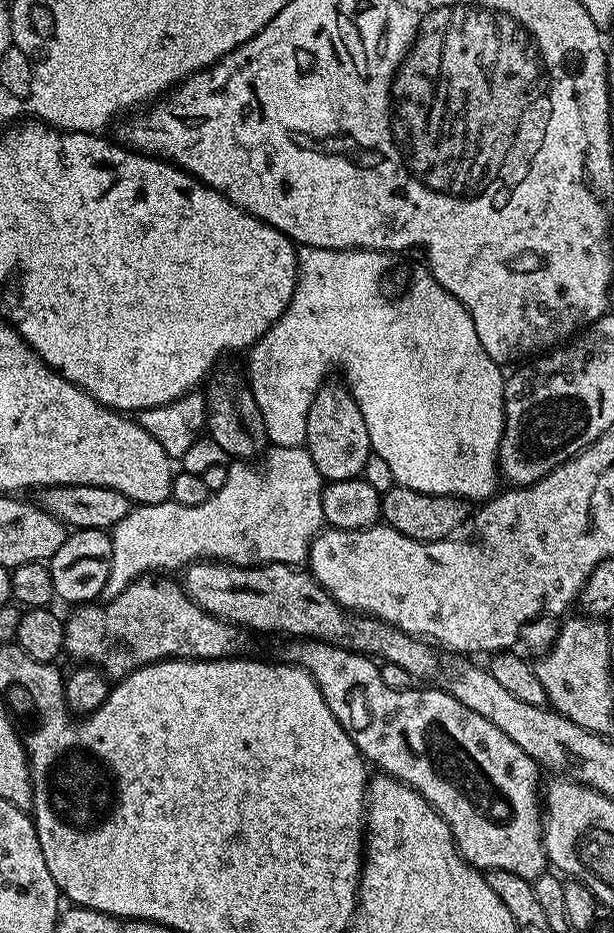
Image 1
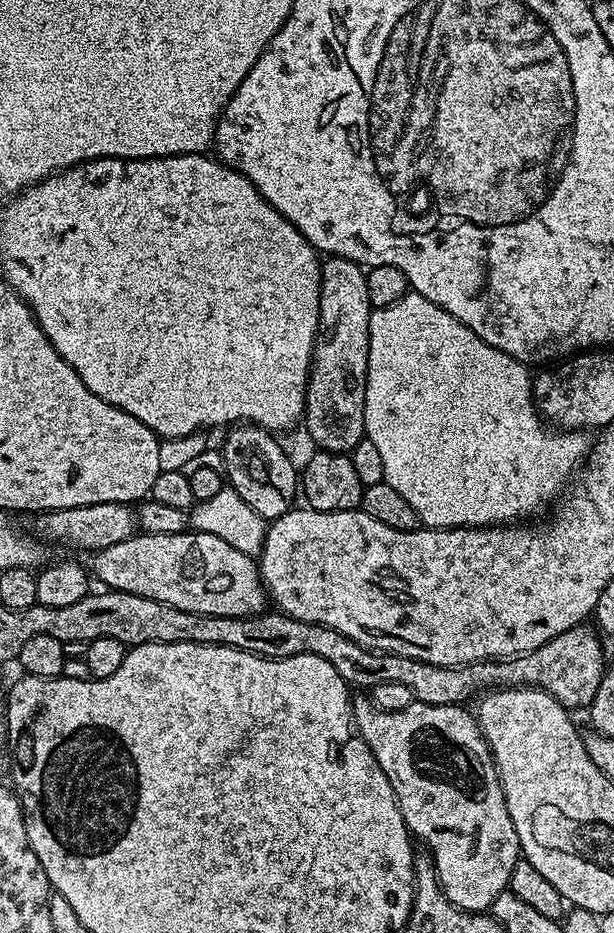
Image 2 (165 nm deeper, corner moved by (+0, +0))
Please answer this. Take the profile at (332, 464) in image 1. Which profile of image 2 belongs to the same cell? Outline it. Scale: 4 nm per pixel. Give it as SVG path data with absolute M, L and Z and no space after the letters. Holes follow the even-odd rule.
M328 256L320 265L320 309L318 310L318 330L312 351L312 368L308 372L308 393L304 399L303 427L308 427L308 436L316 443L317 449L325 452L350 454L358 442L365 440L364 434L364 399L366 398L366 374L368 373L368 355L370 354L370 314L374 307L374 296L370 291L370 276L361 265L355 264L350 258Z

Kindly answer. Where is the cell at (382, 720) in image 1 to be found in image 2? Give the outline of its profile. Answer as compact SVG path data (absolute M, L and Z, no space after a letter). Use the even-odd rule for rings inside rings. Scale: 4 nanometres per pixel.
M360 694L352 702L352 719L359 736L370 746L378 766L390 779L402 818L409 833L425 844L427 855L436 867L440 889L448 901L464 912L487 913L494 898L508 888L510 874L522 859L518 834L506 810L505 794L493 762L492 752L471 711L459 704L434 706L419 702L406 710L383 712L372 705L367 695Z

